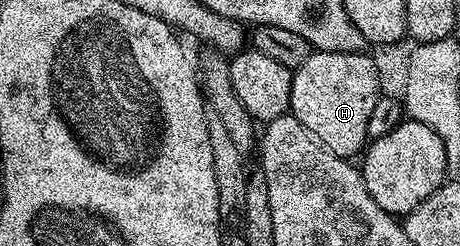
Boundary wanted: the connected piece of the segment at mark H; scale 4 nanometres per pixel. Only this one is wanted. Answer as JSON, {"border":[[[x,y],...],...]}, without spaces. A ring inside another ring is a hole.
{"border":[[[313,51],[291,75],[290,116],[313,131],[324,147],[338,157],[351,159],[354,153],[362,154],[369,141],[369,115],[373,115],[373,107],[377,107],[381,89],[379,69],[374,59],[367,56],[366,52]]]}

